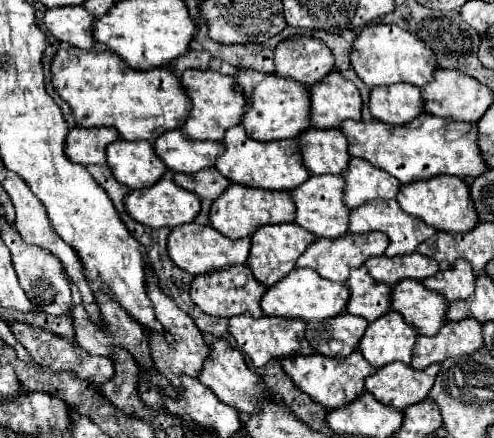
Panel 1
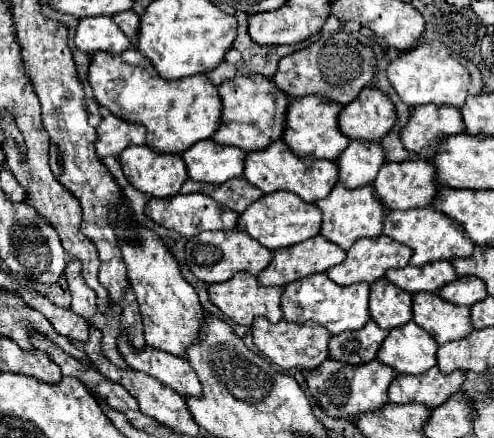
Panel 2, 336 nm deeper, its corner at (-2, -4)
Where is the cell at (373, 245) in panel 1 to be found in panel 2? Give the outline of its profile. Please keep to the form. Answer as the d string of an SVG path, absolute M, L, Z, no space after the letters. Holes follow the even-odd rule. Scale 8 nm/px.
M386 235L376 239L356 241L348 253L346 261L328 269L328 277L338 285L354 285L360 281L374 283L392 267L406 267L412 257L412 249L392 241Z

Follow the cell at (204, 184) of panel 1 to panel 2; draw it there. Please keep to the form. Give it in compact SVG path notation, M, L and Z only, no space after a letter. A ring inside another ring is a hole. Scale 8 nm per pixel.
M236 177L232 181L226 181L224 185L200 185L198 181L188 179L180 193L204 193L210 195L212 199L216 199L218 203L222 203L224 207L236 211L236 213L244 213L246 207L258 199L264 197L264 193L250 185L244 177Z

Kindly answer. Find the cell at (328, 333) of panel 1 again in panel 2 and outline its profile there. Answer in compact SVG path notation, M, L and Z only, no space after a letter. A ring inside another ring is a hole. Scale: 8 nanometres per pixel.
M368 321L358 331L344 331L330 339L330 357L350 365L362 365L376 359L376 353L386 339L388 331Z

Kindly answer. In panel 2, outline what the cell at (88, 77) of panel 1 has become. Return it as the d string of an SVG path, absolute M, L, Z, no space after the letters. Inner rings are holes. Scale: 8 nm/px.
M128 49L120 55L94 53L88 81L96 101L104 109L120 119L146 127L146 145L158 153L184 153L184 149L196 141L212 137L220 127L222 101L216 85L212 85L206 75L176 81L162 79L148 57L136 49Z

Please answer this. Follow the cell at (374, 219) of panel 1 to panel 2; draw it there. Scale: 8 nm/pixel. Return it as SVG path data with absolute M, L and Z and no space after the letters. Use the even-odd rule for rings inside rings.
M434 207L422 209L408 209L408 211L390 211L384 221L384 235L392 237L398 243L412 247L414 255L410 265L422 267L426 263L434 263L440 259L454 259L454 257L470 257L474 251L474 243L466 235L466 231L448 215L436 211Z

